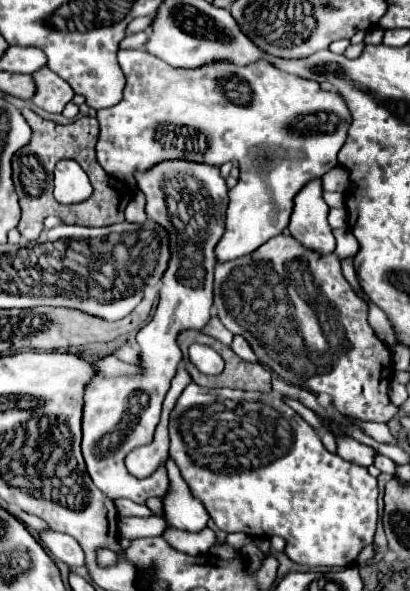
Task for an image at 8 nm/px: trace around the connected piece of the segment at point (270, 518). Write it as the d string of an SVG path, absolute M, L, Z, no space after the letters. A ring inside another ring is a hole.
M190 383L170 415L170 455L192 495L202 501L218 529L226 533L242 531L258 539L280 535L286 539L286 555L300 565L348 567L374 541L378 517L376 479L364 467L350 465L330 453L318 433L274 391L204 389Z

